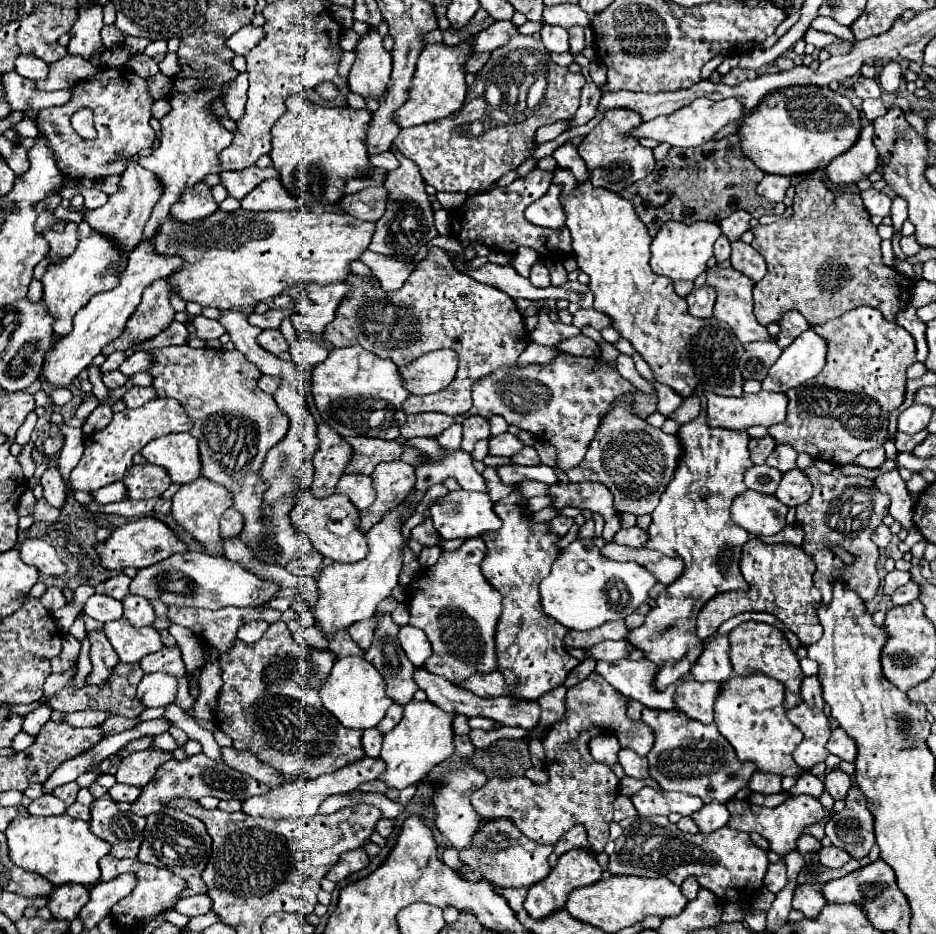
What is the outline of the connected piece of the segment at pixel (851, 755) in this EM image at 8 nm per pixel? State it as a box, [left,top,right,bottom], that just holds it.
[826,728,856,762]

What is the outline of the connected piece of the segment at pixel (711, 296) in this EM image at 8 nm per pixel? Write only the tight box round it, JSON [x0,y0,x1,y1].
[686,284,716,318]

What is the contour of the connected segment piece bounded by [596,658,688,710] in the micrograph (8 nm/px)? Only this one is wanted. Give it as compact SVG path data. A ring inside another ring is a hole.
M628 658L618 662L598 662L596 672L620 694L638 700L646 708L658 710L672 710L678 684L688 682L688 678L680 678L674 686L658 690L654 686L654 674L658 674L658 666L654 666L654 662L650 662L648 658L638 662Z

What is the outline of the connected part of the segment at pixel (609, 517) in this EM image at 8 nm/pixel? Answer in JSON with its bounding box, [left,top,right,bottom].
[550,482,620,540]

